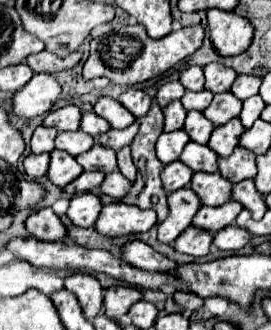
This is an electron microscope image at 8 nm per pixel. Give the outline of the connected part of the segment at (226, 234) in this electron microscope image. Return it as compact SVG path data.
M233 224L229 228L223 228L221 232L217 232L213 238L213 242L217 244L219 250L239 250L249 240L251 240L249 232L245 232L245 228L237 228Z

